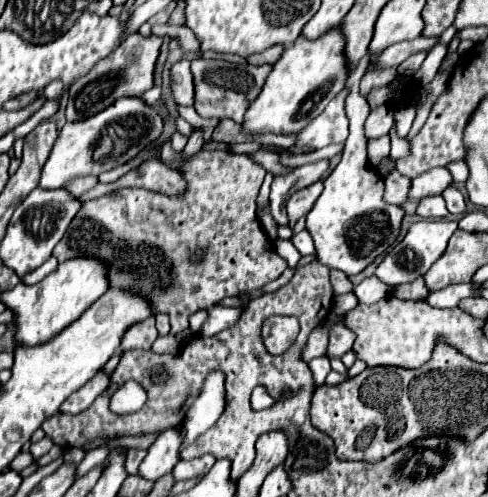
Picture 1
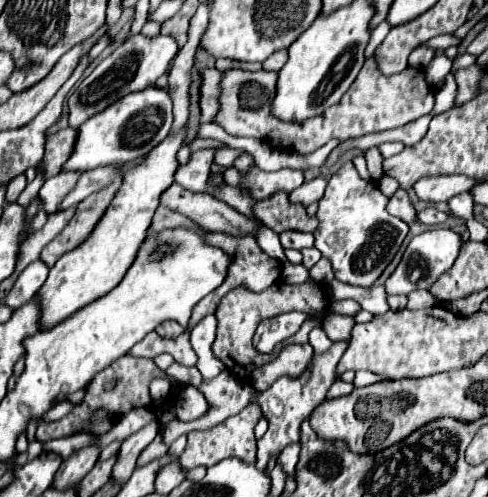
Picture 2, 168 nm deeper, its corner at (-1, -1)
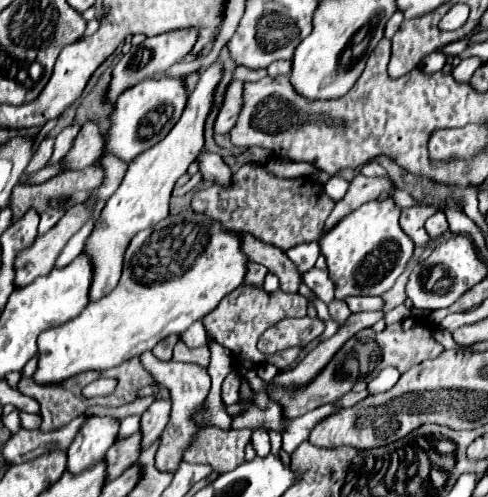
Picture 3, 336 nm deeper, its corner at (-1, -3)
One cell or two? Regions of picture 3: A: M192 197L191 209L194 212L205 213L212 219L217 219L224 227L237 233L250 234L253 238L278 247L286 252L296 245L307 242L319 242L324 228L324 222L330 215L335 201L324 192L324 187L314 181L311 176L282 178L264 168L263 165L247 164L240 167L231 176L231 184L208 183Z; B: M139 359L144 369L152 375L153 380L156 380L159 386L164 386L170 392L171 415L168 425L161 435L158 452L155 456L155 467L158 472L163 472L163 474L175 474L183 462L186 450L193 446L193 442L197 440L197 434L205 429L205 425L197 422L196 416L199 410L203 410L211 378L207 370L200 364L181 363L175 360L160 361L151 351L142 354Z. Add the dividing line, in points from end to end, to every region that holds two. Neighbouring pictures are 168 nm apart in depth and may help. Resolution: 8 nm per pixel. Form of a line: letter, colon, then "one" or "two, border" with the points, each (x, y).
A: one
B: one

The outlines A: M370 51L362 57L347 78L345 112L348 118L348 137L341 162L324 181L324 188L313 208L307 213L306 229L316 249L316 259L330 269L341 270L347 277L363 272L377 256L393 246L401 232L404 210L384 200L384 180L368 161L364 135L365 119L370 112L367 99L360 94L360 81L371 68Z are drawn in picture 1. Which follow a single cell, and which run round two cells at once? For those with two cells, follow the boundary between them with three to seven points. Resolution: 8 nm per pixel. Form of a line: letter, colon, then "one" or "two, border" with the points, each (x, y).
A: one

